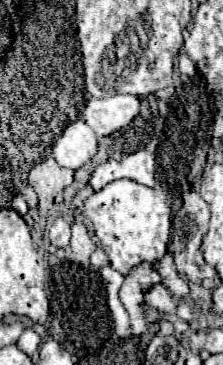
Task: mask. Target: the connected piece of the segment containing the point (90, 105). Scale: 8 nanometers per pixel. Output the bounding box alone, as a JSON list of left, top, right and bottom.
[83,95,141,137]

